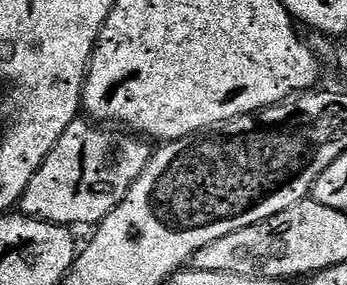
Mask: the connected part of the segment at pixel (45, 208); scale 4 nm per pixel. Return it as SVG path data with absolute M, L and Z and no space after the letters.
M88 119L72 121L62 139L58 139L50 155L46 155L46 159L30 179L24 196L18 202L19 212L26 217L35 217L37 221L52 221L55 225L99 225L106 219L106 215L110 215L110 211L120 206L128 189L134 187L134 183L146 171L153 155L153 150L148 149L148 145L147 140L116 127L101 127Z

